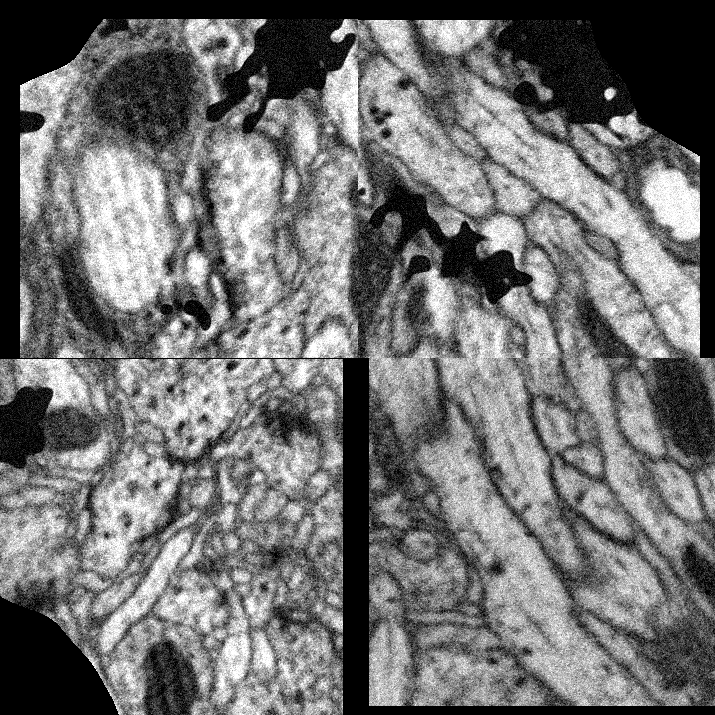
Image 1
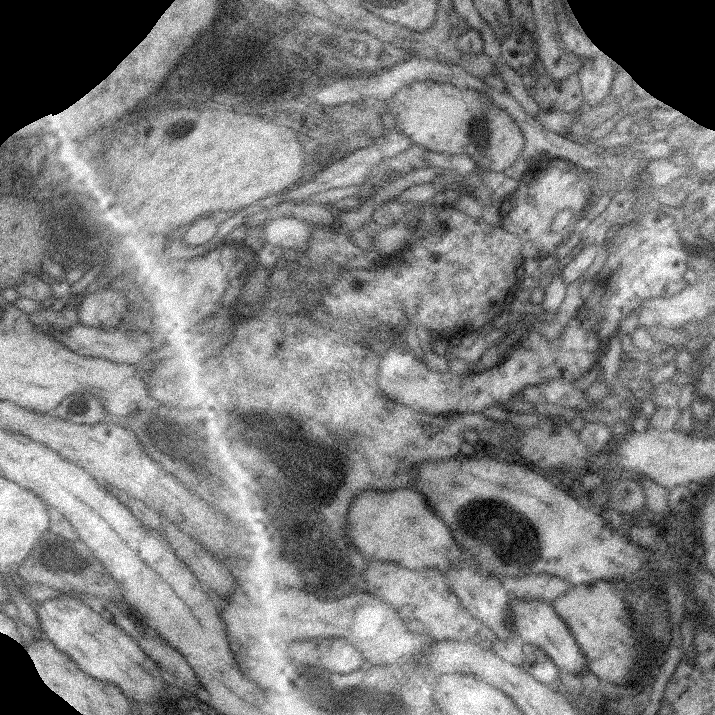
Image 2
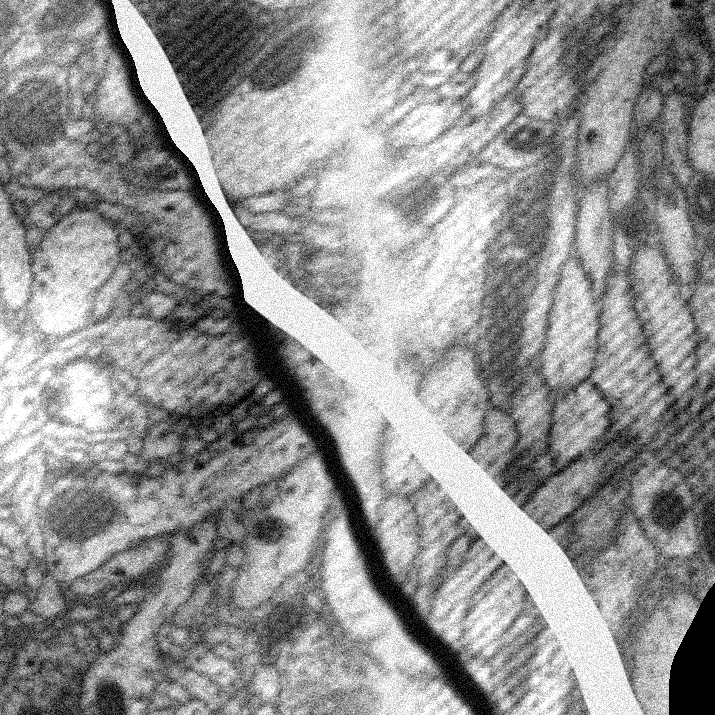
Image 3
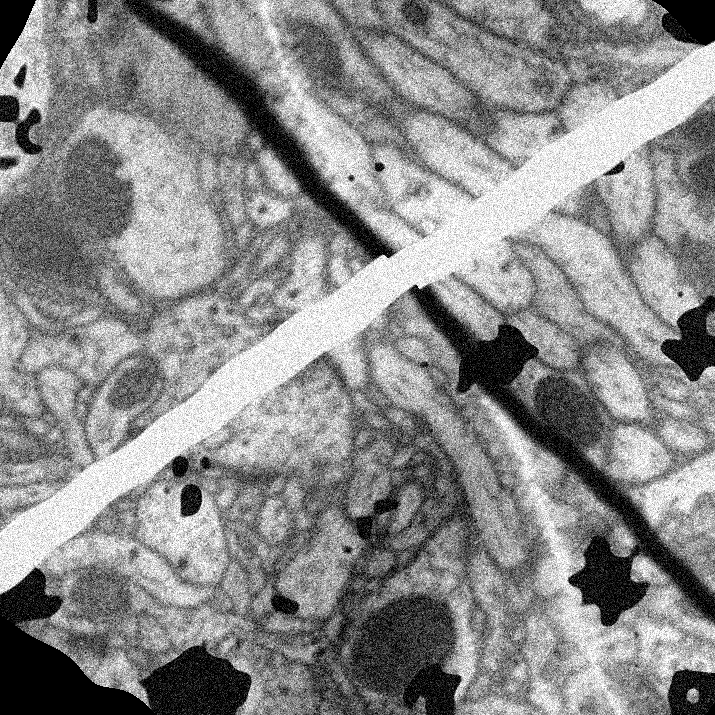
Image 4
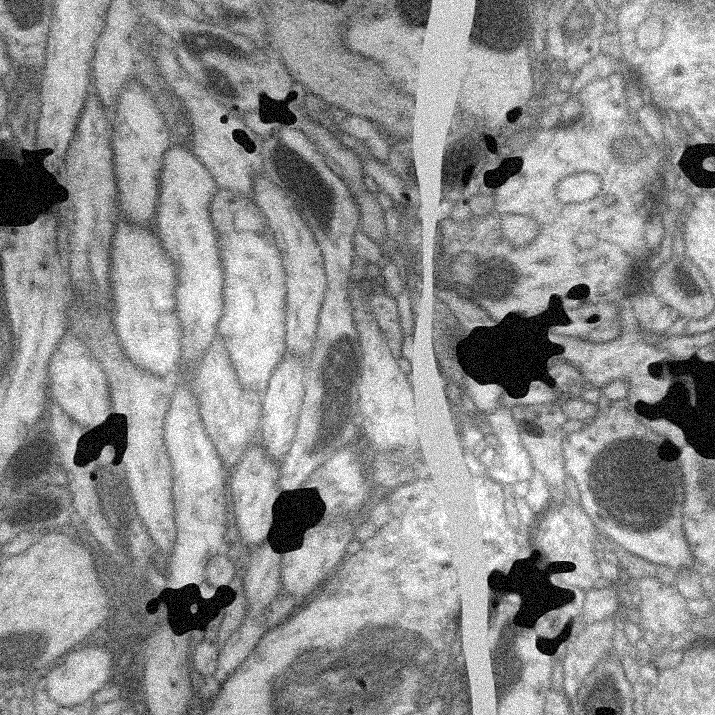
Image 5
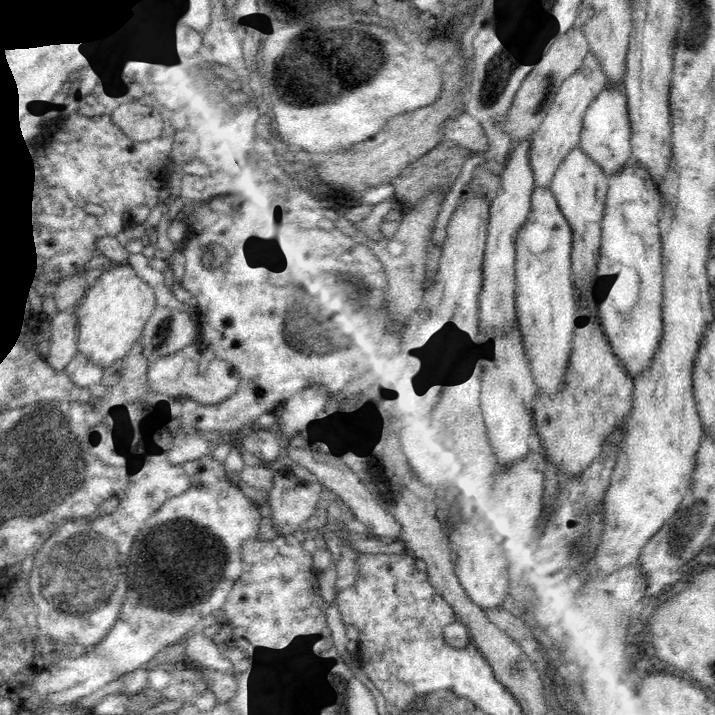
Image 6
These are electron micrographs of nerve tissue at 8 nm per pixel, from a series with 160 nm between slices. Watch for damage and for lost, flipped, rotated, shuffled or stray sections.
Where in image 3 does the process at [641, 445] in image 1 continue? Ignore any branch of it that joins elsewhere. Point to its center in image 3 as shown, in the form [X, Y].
[490, 615]

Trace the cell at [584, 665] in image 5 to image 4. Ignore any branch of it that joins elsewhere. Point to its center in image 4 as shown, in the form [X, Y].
[618, 643]

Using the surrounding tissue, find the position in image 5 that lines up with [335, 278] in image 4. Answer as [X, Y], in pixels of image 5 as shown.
[406, 252]

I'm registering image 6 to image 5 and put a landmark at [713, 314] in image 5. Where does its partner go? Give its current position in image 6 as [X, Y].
[125, 379]

